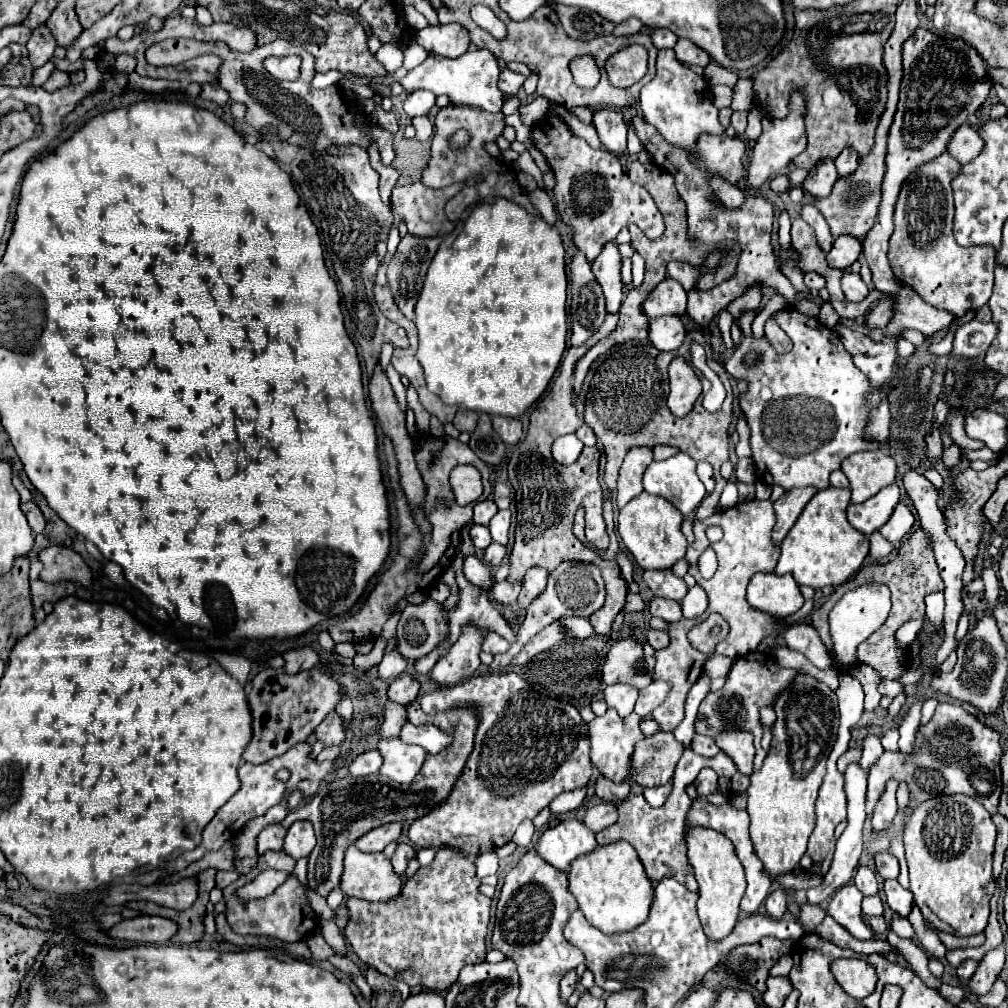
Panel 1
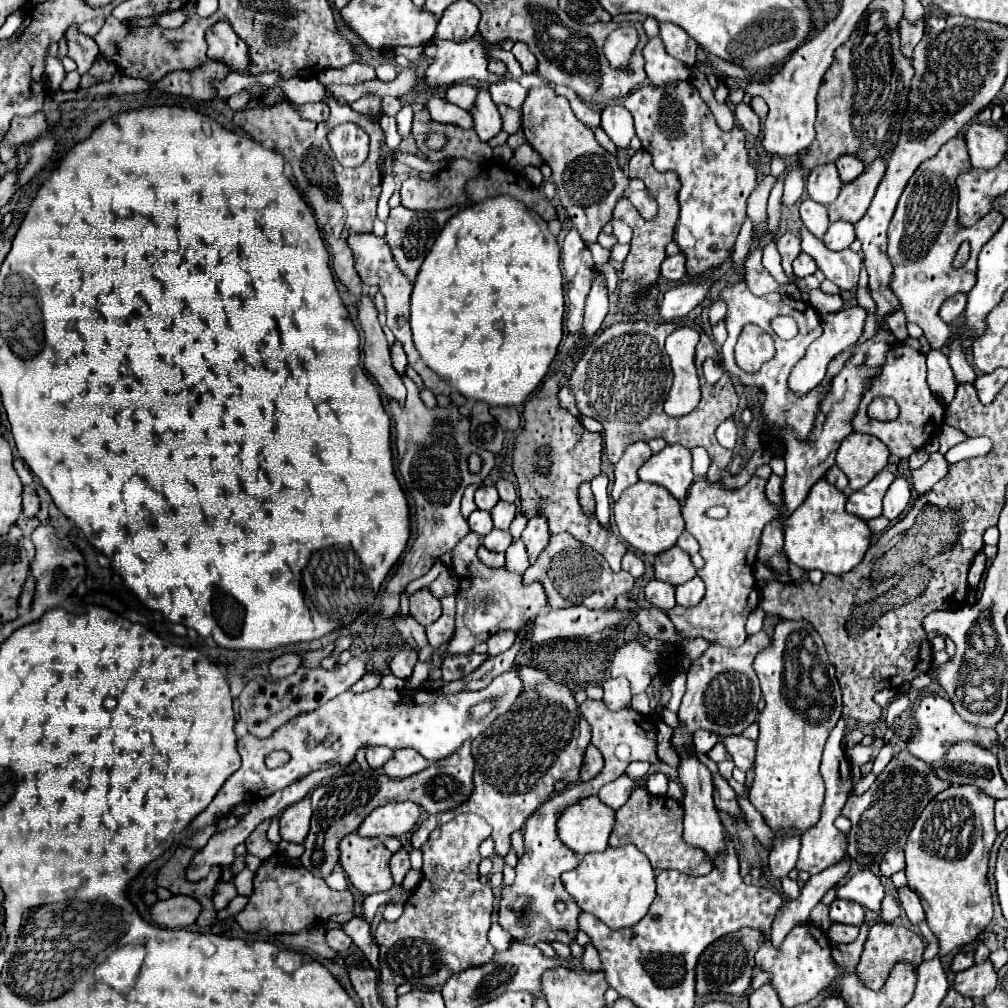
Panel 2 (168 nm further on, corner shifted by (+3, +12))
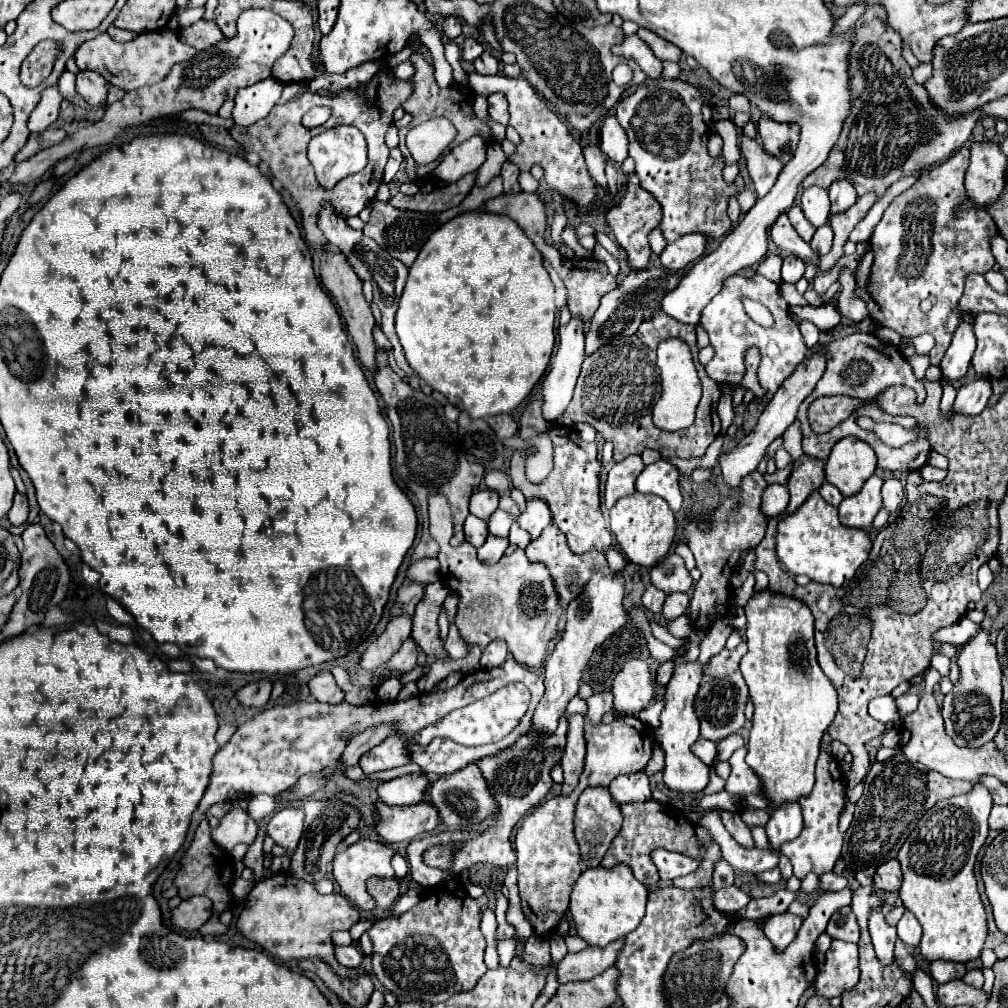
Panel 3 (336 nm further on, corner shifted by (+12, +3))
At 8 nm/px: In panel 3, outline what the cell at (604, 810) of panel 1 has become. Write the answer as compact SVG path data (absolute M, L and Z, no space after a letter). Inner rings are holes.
M642 771L616 777L608 785L608 791L618 805L626 805L626 803L634 803L634 801L648 801L648 797L650 797L648 777Z

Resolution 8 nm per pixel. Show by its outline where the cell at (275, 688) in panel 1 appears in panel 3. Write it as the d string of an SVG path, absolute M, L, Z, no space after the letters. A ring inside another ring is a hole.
M396 617L392 619L384 633L376 637L376 641L366 649L366 653L360 657L360 667L362 669L374 669L382 663L386 663L402 645L402 641L406 641L410 637L412 631L412 619L410 617Z

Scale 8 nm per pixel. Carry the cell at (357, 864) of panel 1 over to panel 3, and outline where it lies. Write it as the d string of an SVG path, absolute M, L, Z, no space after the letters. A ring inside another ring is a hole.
M362 839L354 845L350 845L346 851L340 851L336 853L334 857L334 879L336 883L340 885L340 891L344 893L344 897L348 897L348 901L352 901L358 909L362 911L374 911L376 907L376 901L374 897L366 891L366 883L370 877L394 877L394 871L390 867L390 859L392 859L394 851L386 845L386 843L380 843L380 841L372 841L372 839Z

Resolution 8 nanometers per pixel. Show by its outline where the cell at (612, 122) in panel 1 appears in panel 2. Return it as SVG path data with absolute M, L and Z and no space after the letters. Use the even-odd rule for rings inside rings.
M609 104L603 110L603 114L601 114L601 128L617 144L617 148L627 148L631 138L635 136L633 116L629 116L629 110L619 106L619 104Z

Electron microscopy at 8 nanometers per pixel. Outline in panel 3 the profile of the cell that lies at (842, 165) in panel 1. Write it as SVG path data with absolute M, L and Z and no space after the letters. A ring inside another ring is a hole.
M840 179L840 181L834 181L832 185L830 185L830 203L832 203L832 213L838 213L838 211L844 211L844 209L848 209L850 205L854 205L854 201L856 201L856 189L852 187L852 183L848 183L848 181L844 181L844 179Z

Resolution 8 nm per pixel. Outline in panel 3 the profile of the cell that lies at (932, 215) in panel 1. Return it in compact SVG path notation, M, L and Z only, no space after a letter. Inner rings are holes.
M968 147L958 149L952 157L944 159L922 171L920 181L910 189L902 191L884 211L880 223L874 229L870 239L870 249L860 261L856 273L856 297L868 303L870 317L882 327L898 331L902 337L918 337L920 333L930 333L936 339L936 345L930 351L930 365L938 365L952 341L954 329L960 323L960 313L956 311L958 299L964 293L964 281L970 273L988 273L994 267L994 255L990 249L992 237L998 233L990 215L976 215L976 211L966 211L960 219L952 217L952 211L964 201L964 173L968 167Z

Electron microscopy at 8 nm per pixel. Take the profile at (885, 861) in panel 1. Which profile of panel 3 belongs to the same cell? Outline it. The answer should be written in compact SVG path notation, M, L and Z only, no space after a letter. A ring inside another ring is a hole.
M898 859L882 863L874 873L874 885L880 891L898 891L902 885L902 871Z

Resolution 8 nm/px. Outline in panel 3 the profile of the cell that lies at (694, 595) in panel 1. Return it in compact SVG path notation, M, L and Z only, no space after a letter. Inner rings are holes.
M672 593L666 597L666 603L664 603L664 619L676 619L680 615L686 613L688 609L688 603L690 603L690 597L686 593Z

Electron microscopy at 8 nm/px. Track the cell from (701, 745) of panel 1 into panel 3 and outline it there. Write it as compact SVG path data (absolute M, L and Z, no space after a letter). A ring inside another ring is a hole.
M698 737L696 745L692 745L692 753L694 753L702 763L710 765L710 763L714 763L714 759L716 759L716 743L714 743L714 741L708 741L708 739L704 739L704 737Z

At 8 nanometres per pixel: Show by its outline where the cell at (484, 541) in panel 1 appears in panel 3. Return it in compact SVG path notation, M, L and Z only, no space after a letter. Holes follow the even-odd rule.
M468 515L466 517L466 523L464 523L464 537L470 545L474 547L480 547L484 541L486 541L486 535L488 535L488 527L486 527L486 521L474 517L474 515Z

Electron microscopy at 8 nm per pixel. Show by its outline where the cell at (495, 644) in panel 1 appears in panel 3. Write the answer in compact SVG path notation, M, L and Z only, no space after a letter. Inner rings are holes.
M492 641L484 651L482 651L482 659L480 665L482 669L494 669L500 667L508 657L508 647L504 641Z

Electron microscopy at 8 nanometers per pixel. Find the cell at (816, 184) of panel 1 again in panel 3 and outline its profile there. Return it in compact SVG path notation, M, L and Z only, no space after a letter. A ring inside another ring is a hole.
M808 187L802 193L800 207L806 215L806 219L814 225L820 227L828 221L830 215L830 201L828 201L828 191L822 187Z

